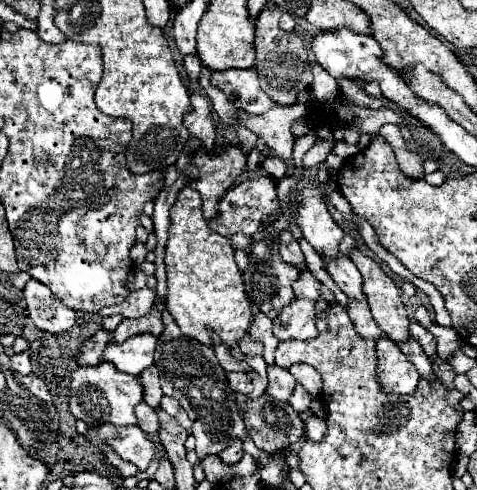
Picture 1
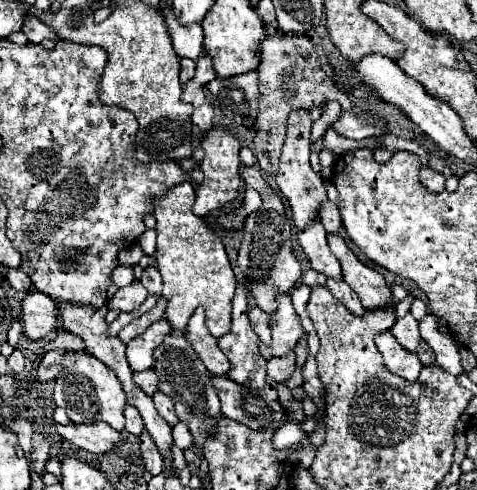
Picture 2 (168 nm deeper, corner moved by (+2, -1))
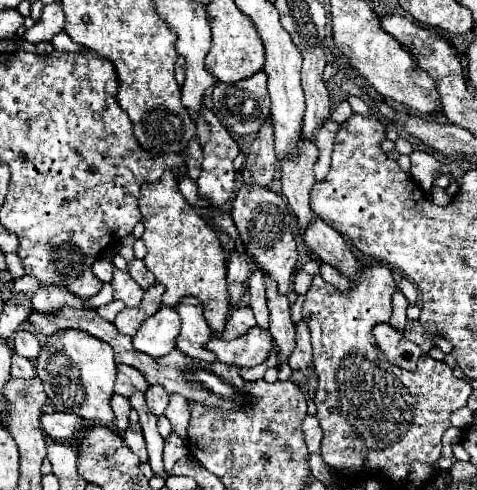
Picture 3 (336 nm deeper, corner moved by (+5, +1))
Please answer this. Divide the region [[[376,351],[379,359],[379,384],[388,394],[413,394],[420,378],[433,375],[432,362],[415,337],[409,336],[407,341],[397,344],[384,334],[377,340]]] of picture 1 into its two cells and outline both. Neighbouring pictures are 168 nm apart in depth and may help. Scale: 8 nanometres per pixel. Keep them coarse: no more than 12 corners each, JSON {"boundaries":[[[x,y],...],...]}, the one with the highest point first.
{"boundaries":[[[376,343],[378,380],[388,394],[413,394],[420,379],[399,344]],[[415,337],[399,347],[420,378],[433,375],[432,362]]]}

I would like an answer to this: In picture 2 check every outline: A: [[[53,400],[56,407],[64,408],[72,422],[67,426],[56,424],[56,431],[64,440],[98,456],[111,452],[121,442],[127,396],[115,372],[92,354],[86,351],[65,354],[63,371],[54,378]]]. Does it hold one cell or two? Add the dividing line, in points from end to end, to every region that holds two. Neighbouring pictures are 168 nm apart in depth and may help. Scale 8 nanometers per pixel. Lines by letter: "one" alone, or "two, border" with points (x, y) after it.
A: two, border (72, 423), (92, 423), (102, 420), (119, 431)

